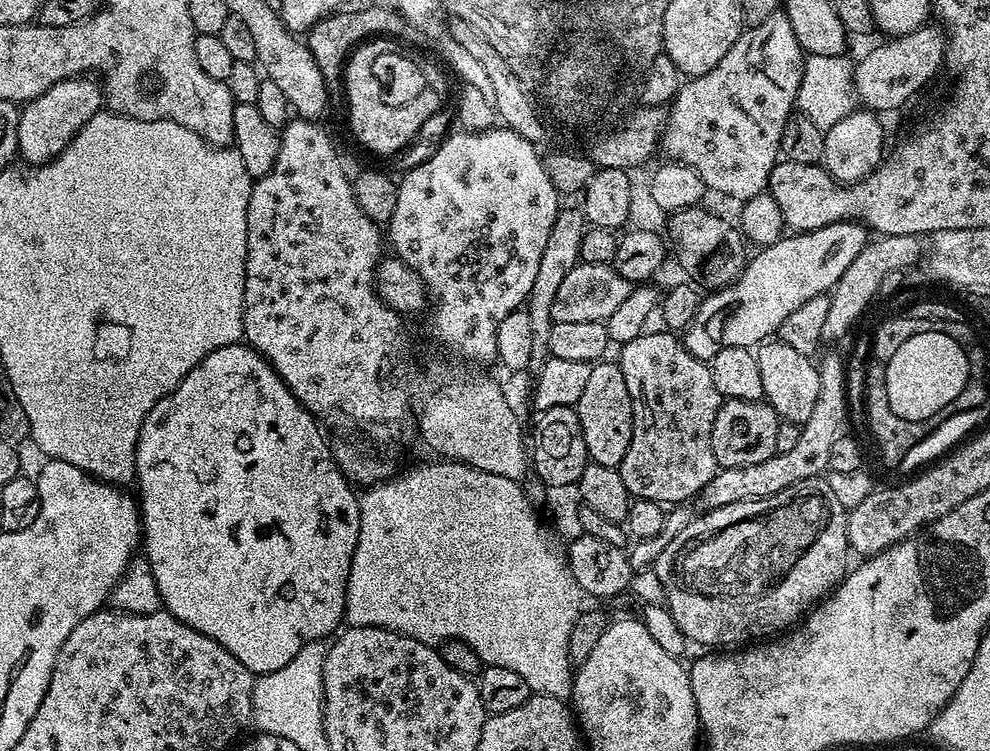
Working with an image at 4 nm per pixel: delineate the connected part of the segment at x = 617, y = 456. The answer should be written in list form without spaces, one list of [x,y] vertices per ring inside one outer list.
[[[604,363],[592,364],[590,378],[587,379],[582,396],[574,407],[578,422],[581,423],[582,438],[585,439],[589,461],[619,469],[622,458],[626,458],[626,450],[632,437],[632,399],[626,390],[626,382],[622,379],[619,363]]]

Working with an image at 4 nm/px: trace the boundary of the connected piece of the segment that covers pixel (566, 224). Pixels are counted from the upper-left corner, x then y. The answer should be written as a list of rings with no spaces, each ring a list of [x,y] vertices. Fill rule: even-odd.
[[[564,206],[556,213],[554,226],[550,230],[550,238],[546,238],[546,250],[542,250],[542,262],[538,262],[538,278],[534,278],[532,293],[528,295],[526,301],[530,326],[534,326],[534,340],[528,363],[528,368],[533,373],[540,372],[549,358],[548,343],[550,342],[550,330],[554,323],[552,319],[554,294],[558,294],[558,286],[562,286],[566,274],[570,274],[570,270],[574,270],[574,266],[580,260],[580,243],[585,231],[586,221],[583,211],[579,207]]]

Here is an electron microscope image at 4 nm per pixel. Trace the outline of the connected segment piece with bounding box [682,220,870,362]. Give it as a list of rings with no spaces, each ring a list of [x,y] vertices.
[[[840,220],[813,232],[781,235],[770,245],[761,247],[752,261],[745,263],[740,275],[724,288],[709,291],[696,308],[694,318],[683,329],[682,343],[691,356],[711,362],[718,350],[730,346],[752,348],[759,346],[780,331],[782,322],[802,302],[831,293],[838,278],[846,274],[846,266],[870,239],[863,223]]]

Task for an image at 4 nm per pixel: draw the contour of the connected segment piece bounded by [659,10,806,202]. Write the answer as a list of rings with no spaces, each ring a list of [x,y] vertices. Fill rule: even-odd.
[[[777,10],[774,14],[770,14],[770,18],[766,18],[766,22],[761,24],[753,24],[745,27],[741,32],[738,42],[734,42],[734,46],[730,46],[730,50],[726,50],[726,58],[722,58],[722,62],[718,62],[718,66],[714,66],[714,70],[710,70],[701,76],[693,76],[685,79],[681,83],[679,92],[672,99],[672,103],[666,112],[666,119],[663,129],[660,133],[659,147],[665,152],[667,159],[672,162],[679,162],[695,168],[696,172],[702,178],[705,189],[721,192],[724,196],[729,196],[737,202],[745,202],[754,198],[755,195],[763,193],[768,185],[768,178],[772,173],[772,167],[778,163],[778,157],[781,155],[780,139],[782,138],[782,130],[786,126],[786,122],[793,115],[796,105],[796,94],[798,86],[802,80],[802,70],[806,53],[800,44],[794,38],[794,34],[790,30],[790,22],[788,15],[783,10]]]

